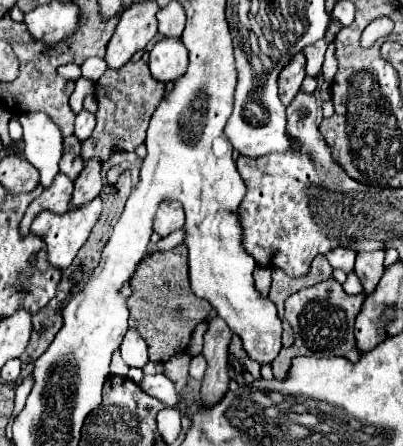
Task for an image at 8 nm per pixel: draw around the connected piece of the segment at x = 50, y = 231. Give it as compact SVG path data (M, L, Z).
M93 199L91 203L79 207L79 209L69 209L63 215L55 215L51 211L43 211L33 223L31 223L31 233L37 237L43 237L45 245L47 245L47 261L51 263L51 267L55 269L67 269L71 265L71 261L75 259L77 251L83 247L83 243L87 241L93 225L99 219L101 213L101 199Z

